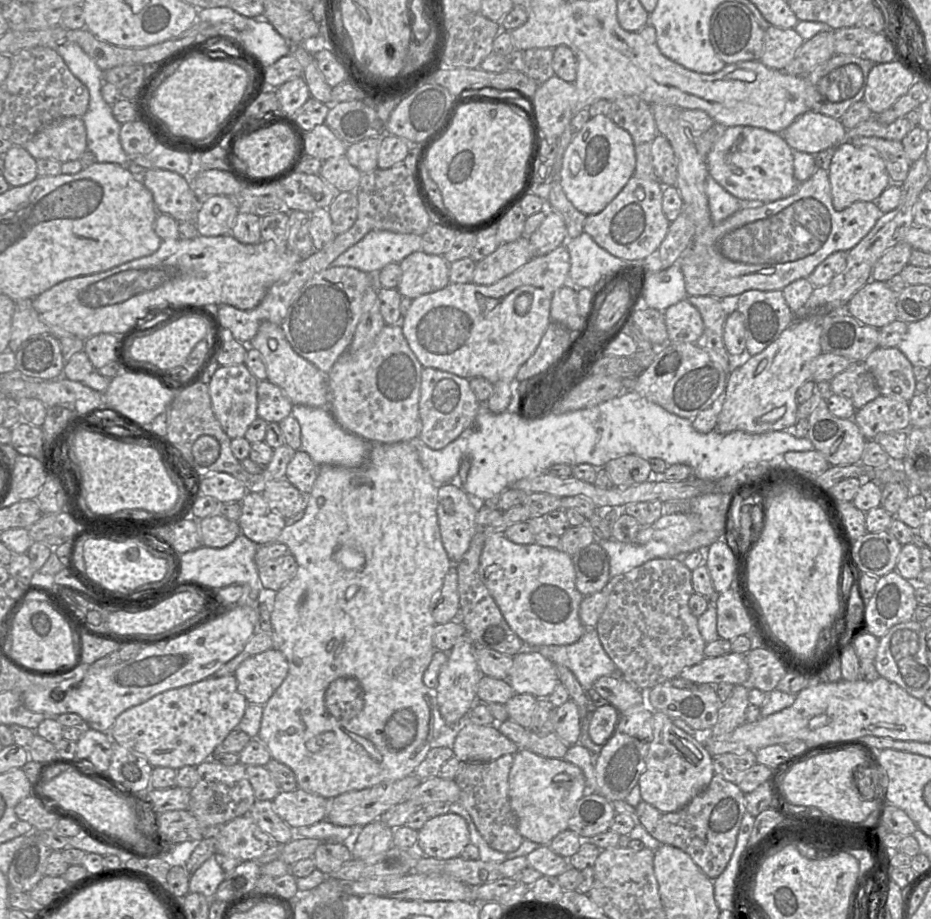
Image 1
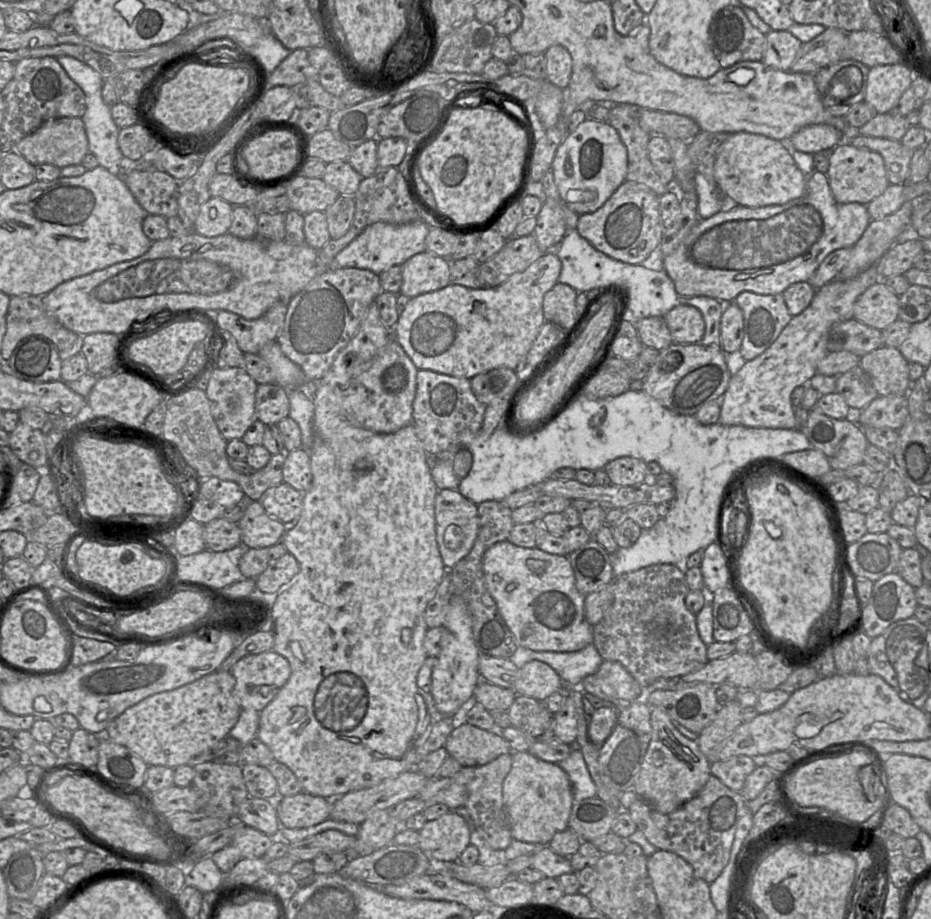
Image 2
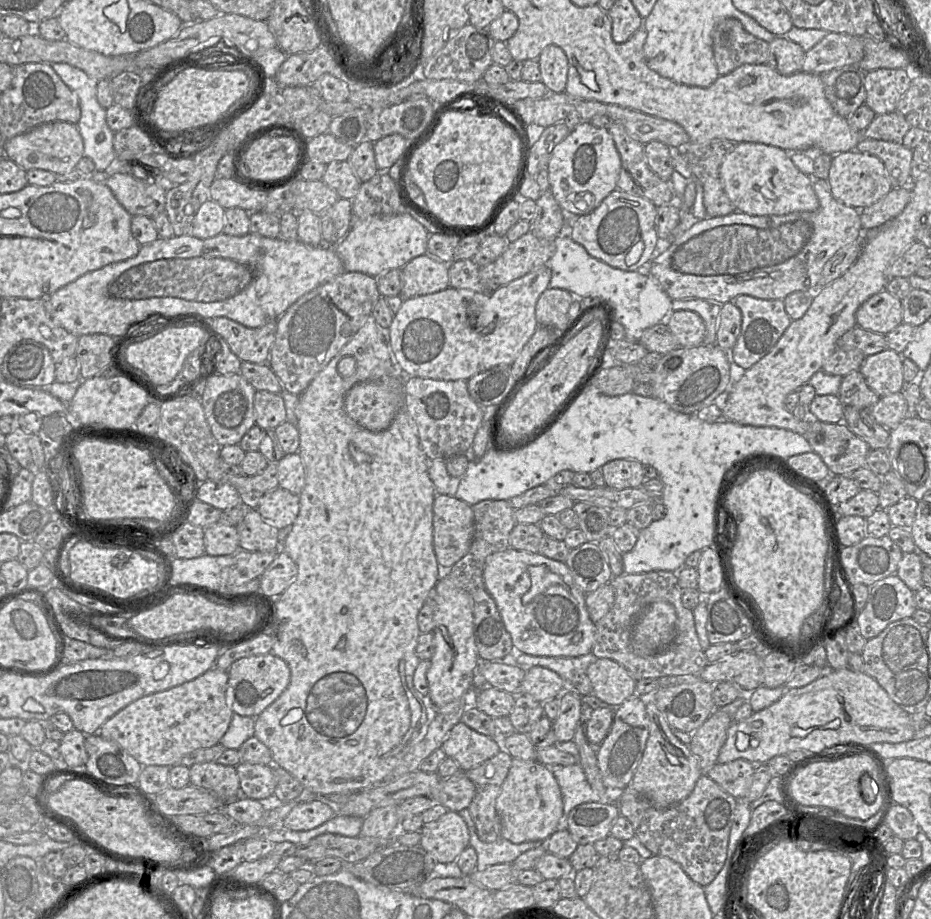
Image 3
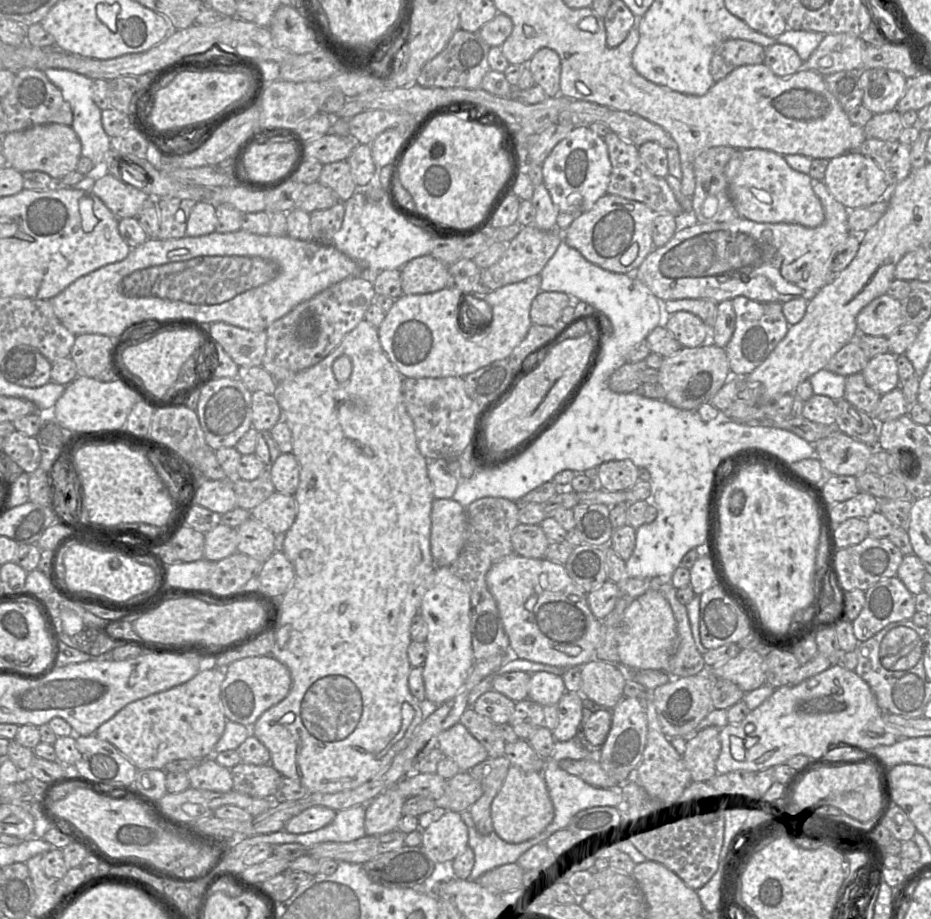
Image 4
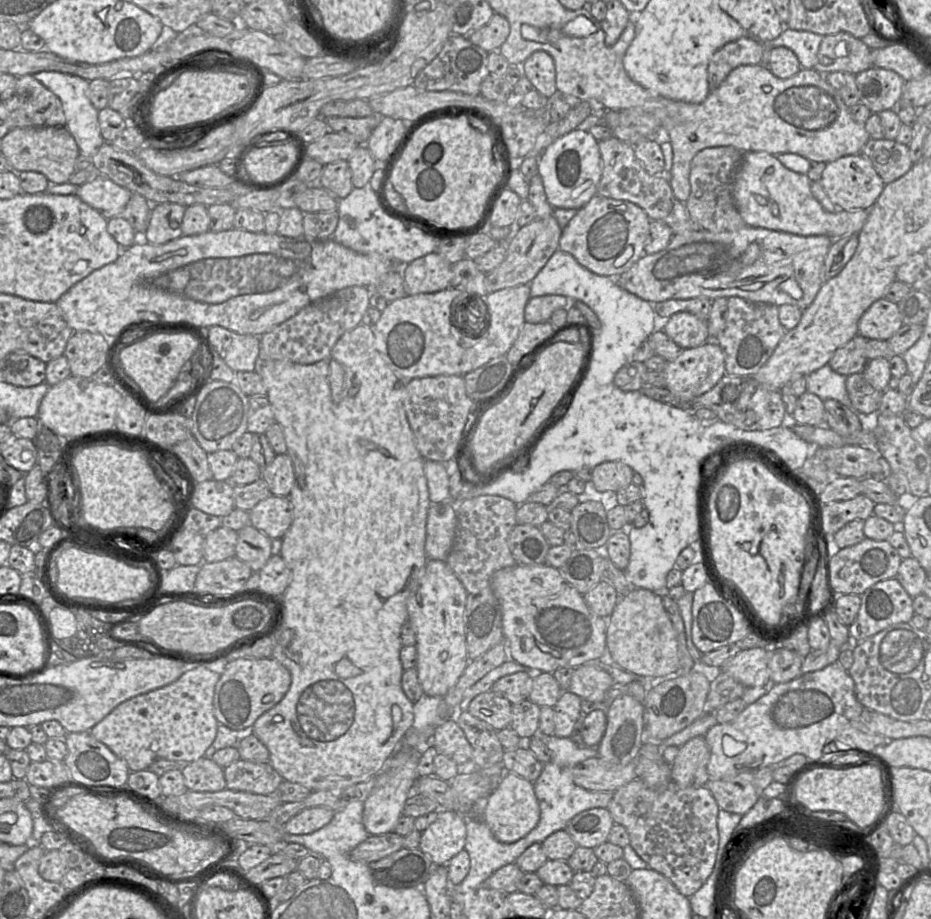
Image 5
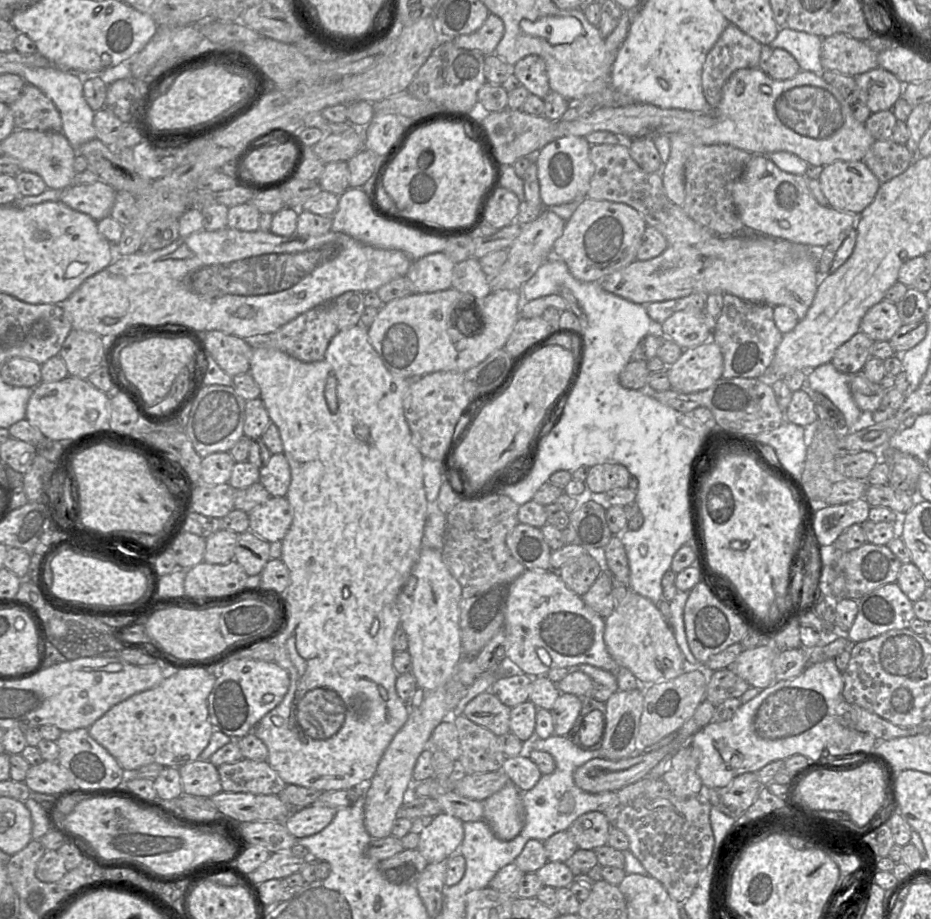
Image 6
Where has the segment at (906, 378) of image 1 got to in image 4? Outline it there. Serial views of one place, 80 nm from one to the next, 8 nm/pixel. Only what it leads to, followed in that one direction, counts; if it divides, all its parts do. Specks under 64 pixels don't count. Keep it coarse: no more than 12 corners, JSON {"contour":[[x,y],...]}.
{"contour":[[896,356],[869,359],[861,374],[880,396],[900,387]]}

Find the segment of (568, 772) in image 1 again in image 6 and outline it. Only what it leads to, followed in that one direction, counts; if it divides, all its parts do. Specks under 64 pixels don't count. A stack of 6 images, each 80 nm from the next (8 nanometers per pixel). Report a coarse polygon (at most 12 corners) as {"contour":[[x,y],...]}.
{"contour":[[508,782],[483,801],[500,840],[524,827],[522,793]]}

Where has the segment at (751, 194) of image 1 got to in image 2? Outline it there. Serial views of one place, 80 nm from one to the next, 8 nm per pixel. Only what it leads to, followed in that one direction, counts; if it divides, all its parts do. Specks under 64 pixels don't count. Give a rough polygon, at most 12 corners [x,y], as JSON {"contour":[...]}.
{"contour":[[748,132],[718,148],[714,181],[734,205],[802,197],[785,141]]}

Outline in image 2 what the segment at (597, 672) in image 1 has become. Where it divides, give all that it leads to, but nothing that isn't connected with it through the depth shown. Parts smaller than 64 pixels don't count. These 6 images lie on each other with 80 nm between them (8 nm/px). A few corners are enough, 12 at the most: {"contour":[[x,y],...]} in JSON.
{"contour":[[593,643],[574,652],[518,646],[509,658],[520,668],[538,660],[567,687],[580,688],[604,661]]}

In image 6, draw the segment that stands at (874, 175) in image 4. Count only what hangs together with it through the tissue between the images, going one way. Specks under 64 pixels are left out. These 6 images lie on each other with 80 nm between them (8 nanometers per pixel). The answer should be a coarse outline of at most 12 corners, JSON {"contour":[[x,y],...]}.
{"contour":[[863,160],[825,166],[830,207],[860,215],[881,185]]}

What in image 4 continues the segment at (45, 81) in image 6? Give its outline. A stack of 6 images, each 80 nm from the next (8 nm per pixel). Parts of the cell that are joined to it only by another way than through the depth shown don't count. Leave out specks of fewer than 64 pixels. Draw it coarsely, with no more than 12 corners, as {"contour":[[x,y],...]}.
{"contour":[[66,69],[44,73],[73,111],[82,156],[103,165],[111,138],[93,100],[94,80]]}

